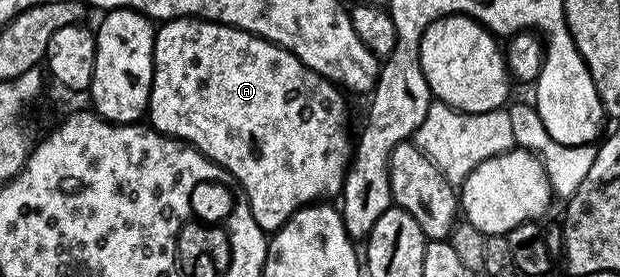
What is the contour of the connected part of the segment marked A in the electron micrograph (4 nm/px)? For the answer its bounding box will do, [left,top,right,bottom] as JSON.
[147,18,351,232]

